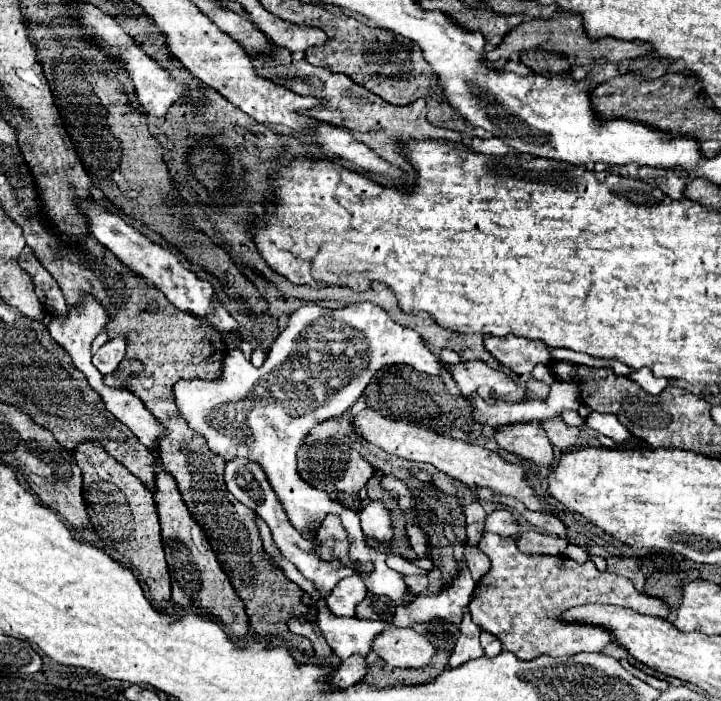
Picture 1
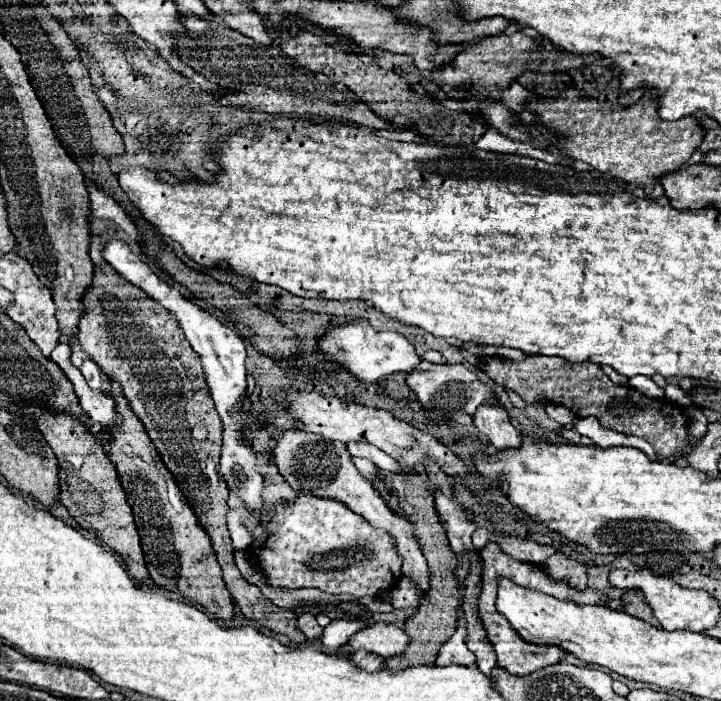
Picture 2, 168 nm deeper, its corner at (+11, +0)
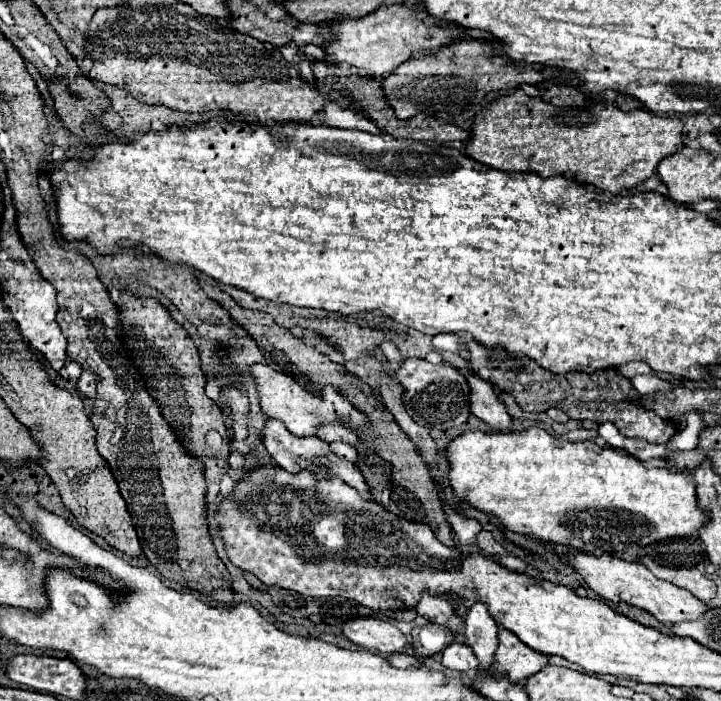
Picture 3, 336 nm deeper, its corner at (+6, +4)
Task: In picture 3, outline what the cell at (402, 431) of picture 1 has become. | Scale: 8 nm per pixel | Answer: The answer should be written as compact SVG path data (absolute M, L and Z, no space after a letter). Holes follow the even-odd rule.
M252 364L250 374L254 376L256 388L258 388L258 400L260 408L268 418L276 418L284 422L284 426L296 434L296 436L314 436L318 432L318 426L322 422L340 422L346 420L352 430L358 430L360 426L366 426L366 414L358 412L348 400L344 400L332 386L326 386L322 396L310 394L306 388L302 388L292 376L272 370L266 364Z

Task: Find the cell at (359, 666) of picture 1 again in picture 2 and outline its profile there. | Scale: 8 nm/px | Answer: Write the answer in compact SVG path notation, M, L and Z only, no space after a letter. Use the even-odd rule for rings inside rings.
M357 650L357 652L349 654L349 660L351 660L359 670L365 670L365 672L383 670L383 658L379 658L377 654L371 654L371 652L367 652L367 650Z

